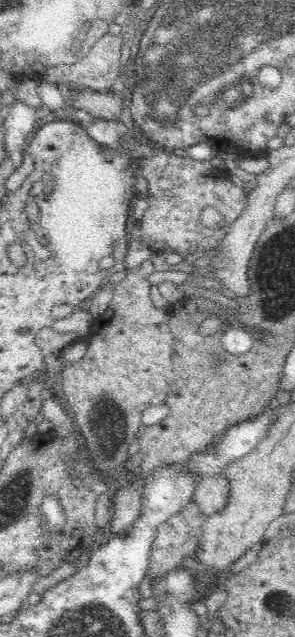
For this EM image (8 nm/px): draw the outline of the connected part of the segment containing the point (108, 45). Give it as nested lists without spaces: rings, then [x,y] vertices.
[[[106,35],[100,38],[80,61],[48,67],[42,80],[57,85],[77,83],[94,92],[108,92],[122,72],[120,49],[124,42],[121,37]]]

